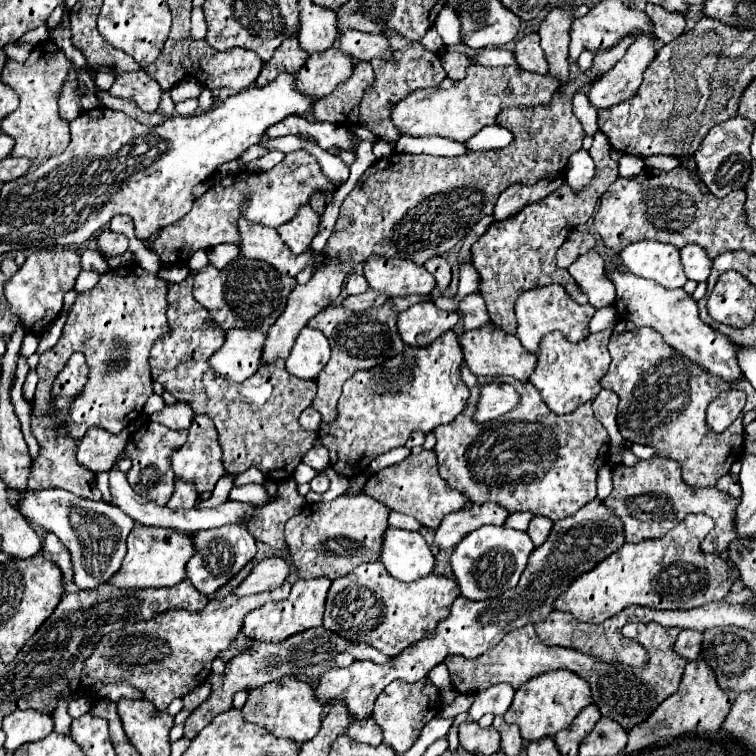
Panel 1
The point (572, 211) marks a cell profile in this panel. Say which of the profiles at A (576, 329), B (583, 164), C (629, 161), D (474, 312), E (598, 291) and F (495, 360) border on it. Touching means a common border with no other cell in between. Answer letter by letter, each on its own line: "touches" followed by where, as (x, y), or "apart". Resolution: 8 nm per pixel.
A: touches (559, 285)
B: touches (589, 180)
C: touches (617, 169)
D: touches (485, 304)
E: touches (577, 285)
F: touches (500, 327)

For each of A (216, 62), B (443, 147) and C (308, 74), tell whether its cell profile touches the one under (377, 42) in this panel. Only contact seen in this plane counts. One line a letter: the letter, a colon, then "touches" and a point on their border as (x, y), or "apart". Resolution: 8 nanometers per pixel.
A: apart
B: apart
C: touches (345, 53)

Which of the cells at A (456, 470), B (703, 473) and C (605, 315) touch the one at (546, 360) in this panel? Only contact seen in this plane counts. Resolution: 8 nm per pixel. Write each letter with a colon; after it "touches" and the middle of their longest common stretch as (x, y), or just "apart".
A: touches (547, 404)
B: touches (610, 359)
C: touches (601, 330)

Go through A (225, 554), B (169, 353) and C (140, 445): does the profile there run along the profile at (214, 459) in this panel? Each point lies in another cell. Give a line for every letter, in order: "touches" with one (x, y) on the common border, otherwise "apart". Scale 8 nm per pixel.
A: apart
B: touches (217, 438)
C: touches (174, 451)

